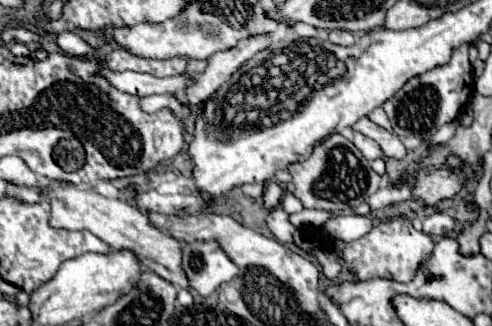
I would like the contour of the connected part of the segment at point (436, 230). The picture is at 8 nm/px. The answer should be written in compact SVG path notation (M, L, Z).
M433 212L423 220L423 232L435 236L451 236L455 232L455 220L443 212Z

